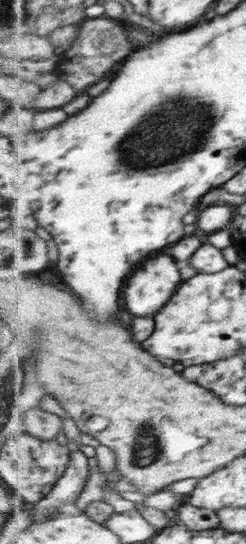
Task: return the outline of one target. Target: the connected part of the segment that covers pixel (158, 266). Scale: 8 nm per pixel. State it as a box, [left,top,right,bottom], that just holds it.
[124,254,184,318]

